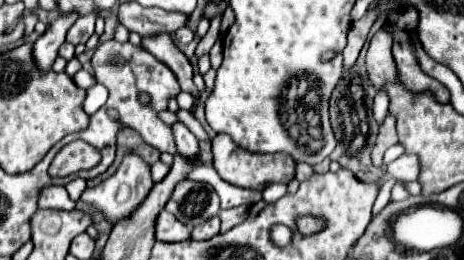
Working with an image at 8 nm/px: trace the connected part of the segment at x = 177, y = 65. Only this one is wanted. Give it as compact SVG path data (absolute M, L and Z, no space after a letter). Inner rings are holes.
M166 33L154 35L154 37L146 37L146 39L142 39L142 45L144 45L144 49L148 49L156 59L160 59L162 63L166 63L166 65L172 69L172 73L176 75L176 79L178 79L182 91L192 93L192 97L194 97L196 101L194 101L194 105L192 105L190 111L194 113L196 103L198 103L198 89L196 89L196 85L194 85L194 81L192 81L194 71L192 71L190 61L186 59L186 55L174 45L172 37L166 35Z

